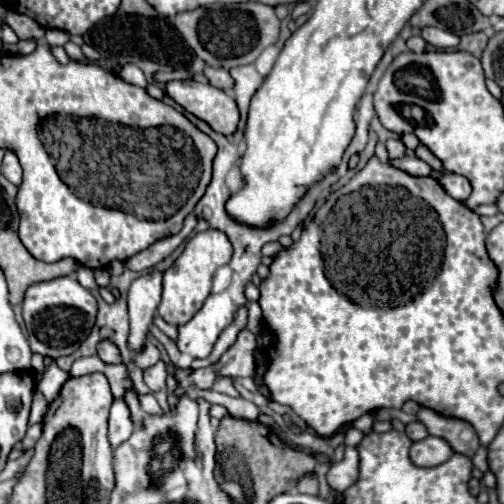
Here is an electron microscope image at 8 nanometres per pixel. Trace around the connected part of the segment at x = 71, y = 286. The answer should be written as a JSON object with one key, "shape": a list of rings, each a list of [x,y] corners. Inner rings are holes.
{"shape":[[[63,276],[49,282],[33,284],[23,300],[23,320],[29,332],[29,346],[41,356],[57,360],[59,356],[73,354],[81,342],[89,336],[91,324],[95,324],[97,300],[75,278]]]}

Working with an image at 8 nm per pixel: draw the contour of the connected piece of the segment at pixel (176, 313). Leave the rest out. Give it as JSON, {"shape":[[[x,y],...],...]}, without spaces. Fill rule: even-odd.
{"shape":[[[209,228],[205,232],[195,234],[187,242],[181,256],[163,274],[163,298],[159,304],[159,316],[165,322],[175,324],[175,326],[181,326],[187,320],[191,320],[201,308],[201,304],[205,302],[205,298],[211,294],[215,270],[227,264],[231,260],[231,254],[233,254],[233,246],[229,238],[225,236],[225,232],[217,232],[215,228]]]}

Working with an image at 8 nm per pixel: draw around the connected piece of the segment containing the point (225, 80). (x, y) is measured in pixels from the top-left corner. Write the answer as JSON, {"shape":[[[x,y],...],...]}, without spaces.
{"shape":[[[205,66],[205,68],[203,68],[203,74],[205,74],[205,78],[209,80],[209,84],[213,84],[215,88],[225,90],[225,92],[231,92],[231,90],[233,90],[233,78],[229,76],[227,70]]]}

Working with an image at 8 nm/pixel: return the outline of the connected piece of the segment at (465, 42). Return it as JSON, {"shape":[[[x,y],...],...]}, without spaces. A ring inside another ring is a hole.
{"shape":[[[477,32],[475,36],[471,34],[471,36],[463,36],[461,38],[461,44],[459,44],[459,50],[465,50],[465,52],[469,52],[469,54],[473,54],[473,56],[481,56],[483,54],[483,50],[485,50],[485,44],[487,44],[487,36],[485,36],[485,32]]]}

